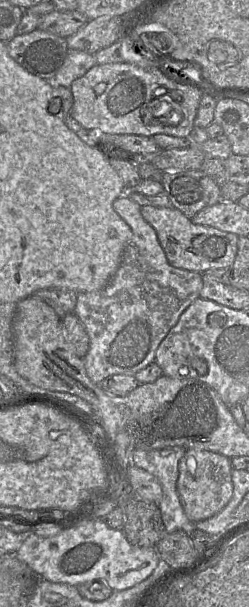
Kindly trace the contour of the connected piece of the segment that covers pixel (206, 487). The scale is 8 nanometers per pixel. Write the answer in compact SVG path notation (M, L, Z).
M186 449L179 461L177 492L187 517L194 523L208 519L221 511L233 495L230 458L211 451Z

